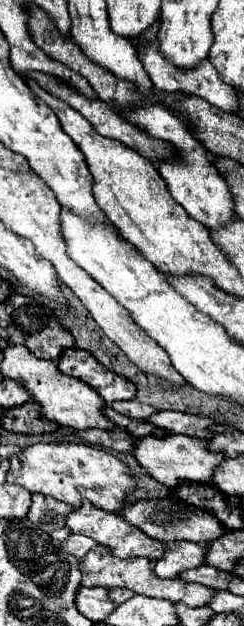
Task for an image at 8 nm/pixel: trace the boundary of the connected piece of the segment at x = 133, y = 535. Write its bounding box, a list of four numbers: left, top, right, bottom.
[67,501,165,561]

